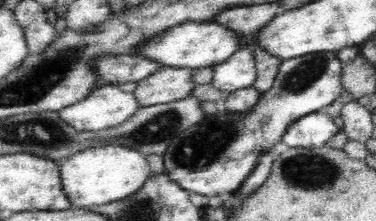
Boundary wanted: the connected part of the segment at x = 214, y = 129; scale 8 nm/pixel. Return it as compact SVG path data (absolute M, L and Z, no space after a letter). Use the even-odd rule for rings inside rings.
M337 52L297 55L281 62L270 90L247 111L218 111L177 134L162 154L173 182L203 196L227 196L241 188L263 154L280 142L288 126L333 103L342 90L342 64Z

